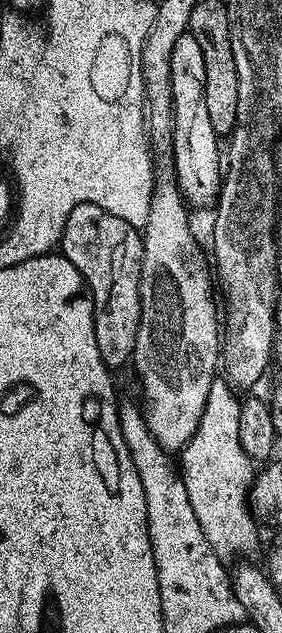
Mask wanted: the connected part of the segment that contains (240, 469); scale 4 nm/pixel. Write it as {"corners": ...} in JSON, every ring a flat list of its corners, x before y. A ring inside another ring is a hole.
{"corners":[[215,380,212,388,208,388,208,398,204,404,204,414,192,440,180,451,180,473,184,480,184,488,188,488,188,501,192,503,192,512,196,512,196,520,200,520,200,529,204,531,204,540,218,553,219,558,242,558,250,554,258,546,259,523,250,513,248,499,250,484,254,481,256,466,240,446,239,419,241,401,226,381]]}

